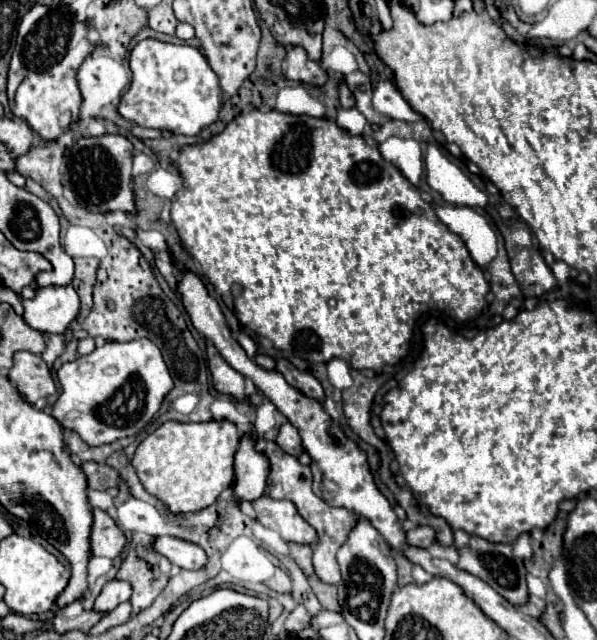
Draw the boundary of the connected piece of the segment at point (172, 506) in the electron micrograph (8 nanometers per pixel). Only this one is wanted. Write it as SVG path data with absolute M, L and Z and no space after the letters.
M169 420L137 446L133 466L145 490L157 496L173 514L197 512L211 506L217 496L233 484L233 456L239 438L237 426L229 420L209 420L199 424Z

